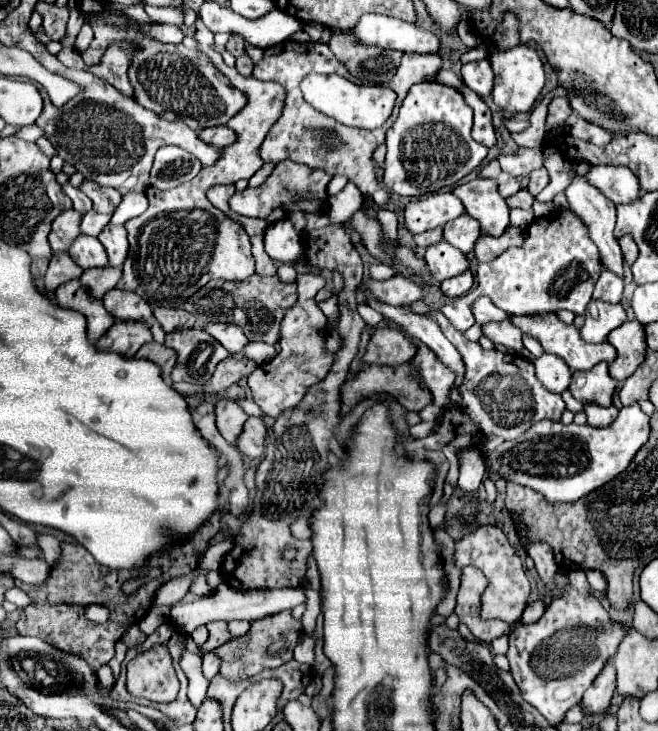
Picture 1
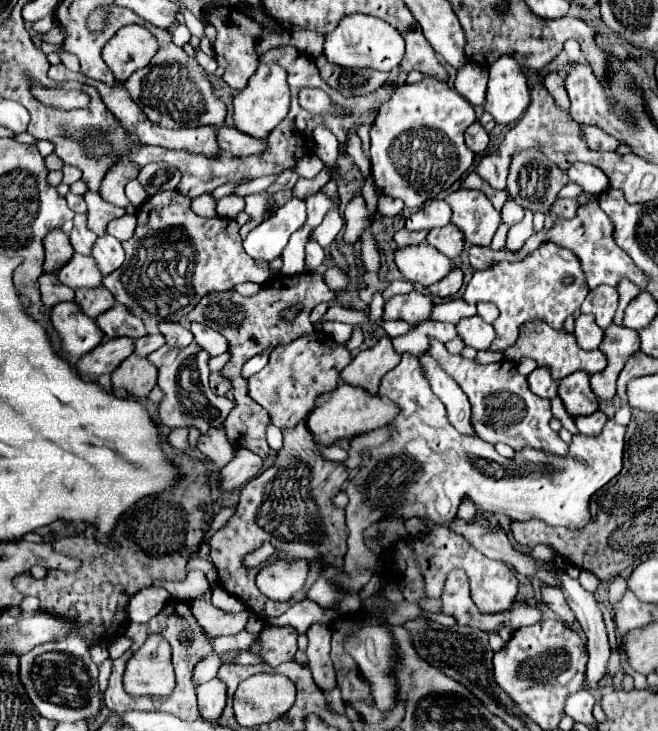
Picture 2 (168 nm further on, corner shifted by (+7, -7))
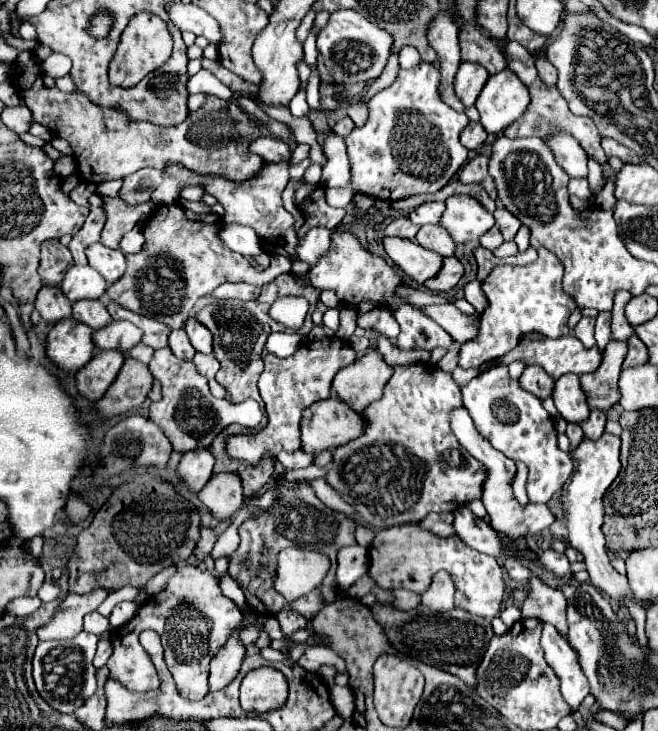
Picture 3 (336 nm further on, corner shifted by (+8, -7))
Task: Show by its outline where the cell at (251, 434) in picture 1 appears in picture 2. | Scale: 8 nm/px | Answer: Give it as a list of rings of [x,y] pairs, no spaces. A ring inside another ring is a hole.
[[[239,447],[235,451],[235,457],[221,469],[221,485],[223,485],[223,489],[233,491],[235,487],[245,485],[247,481],[251,481],[261,471],[261,465],[263,465],[261,457],[257,457],[249,449]]]

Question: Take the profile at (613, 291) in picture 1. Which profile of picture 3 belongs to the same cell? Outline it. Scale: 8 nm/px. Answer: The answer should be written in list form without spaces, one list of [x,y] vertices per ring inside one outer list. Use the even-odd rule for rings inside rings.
[[[600,313],[596,317],[596,347],[604,351],[606,343],[612,339],[610,335],[610,313]]]

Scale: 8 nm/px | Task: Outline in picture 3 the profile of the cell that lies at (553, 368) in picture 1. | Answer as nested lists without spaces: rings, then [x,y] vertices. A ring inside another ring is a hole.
[[[540,365],[526,367],[524,373],[520,375],[518,383],[524,391],[536,395],[538,399],[548,399],[552,395],[552,389],[554,389],[554,379],[550,379],[548,373]]]

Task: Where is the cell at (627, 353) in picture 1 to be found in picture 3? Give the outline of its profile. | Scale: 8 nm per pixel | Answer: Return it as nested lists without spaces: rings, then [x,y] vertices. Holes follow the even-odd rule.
[[[610,341],[604,349],[604,357],[600,367],[590,373],[580,377],[582,391],[586,393],[588,405],[592,409],[610,409],[620,401],[620,391],[618,391],[618,379],[622,371],[622,361],[626,357],[628,345],[622,341]]]

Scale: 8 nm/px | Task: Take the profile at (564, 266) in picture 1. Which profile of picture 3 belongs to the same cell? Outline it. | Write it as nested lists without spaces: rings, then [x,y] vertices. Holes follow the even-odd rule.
[[[538,249],[538,259],[530,265],[512,267],[498,265],[482,283],[488,297],[488,307],[480,315],[480,331],[474,339],[460,345],[458,365],[462,369],[480,367],[512,351],[522,335],[542,333],[546,337],[568,335],[568,317],[576,309],[570,297],[562,291],[562,263],[546,249]]]

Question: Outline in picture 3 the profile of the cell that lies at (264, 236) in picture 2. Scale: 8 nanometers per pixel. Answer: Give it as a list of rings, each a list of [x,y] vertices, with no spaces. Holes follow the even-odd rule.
[[[224,223],[218,237],[228,249],[232,249],[244,257],[254,257],[254,255],[262,253],[262,247],[258,245],[258,235],[254,233],[254,229],[250,229],[246,225]]]

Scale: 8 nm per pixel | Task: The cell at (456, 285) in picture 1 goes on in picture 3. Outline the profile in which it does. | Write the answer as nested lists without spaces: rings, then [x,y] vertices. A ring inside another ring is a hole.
[[[446,257],[442,261],[442,269],[436,273],[436,277],[430,277],[424,285],[432,291],[450,291],[462,277],[464,269],[462,263],[456,257]]]

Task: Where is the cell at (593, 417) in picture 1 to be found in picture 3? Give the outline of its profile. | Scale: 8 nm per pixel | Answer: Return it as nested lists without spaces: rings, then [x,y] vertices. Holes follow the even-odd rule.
[[[592,409],[590,417],[580,423],[580,427],[584,429],[584,435],[588,439],[598,439],[604,433],[604,425],[606,425],[606,413],[600,409]]]

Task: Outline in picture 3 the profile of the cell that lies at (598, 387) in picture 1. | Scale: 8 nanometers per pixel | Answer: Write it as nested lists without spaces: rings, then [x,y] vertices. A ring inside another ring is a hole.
[[[572,373],[556,381],[552,399],[558,407],[560,417],[566,419],[568,423],[582,423],[590,413],[586,395],[582,393],[582,387],[580,387],[580,377],[574,377]]]

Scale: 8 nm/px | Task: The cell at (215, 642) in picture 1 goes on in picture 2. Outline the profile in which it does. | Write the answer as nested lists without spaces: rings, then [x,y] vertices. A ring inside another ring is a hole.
[[[193,599],[189,605],[191,605],[191,613],[197,619],[197,623],[211,637],[237,635],[247,625],[247,617],[249,617],[247,613],[235,613],[235,615],[219,613],[219,609],[213,609],[213,605],[205,599]]]

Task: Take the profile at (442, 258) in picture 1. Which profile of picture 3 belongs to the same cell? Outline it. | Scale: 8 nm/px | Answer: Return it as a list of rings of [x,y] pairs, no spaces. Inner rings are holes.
[[[384,237],[384,251],[410,279],[418,283],[434,277],[442,267],[442,257],[438,253],[422,249],[422,245],[410,239]]]

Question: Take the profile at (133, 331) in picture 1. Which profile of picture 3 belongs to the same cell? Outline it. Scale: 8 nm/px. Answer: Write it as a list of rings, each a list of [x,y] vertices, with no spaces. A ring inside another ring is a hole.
[[[96,351],[92,361],[76,373],[76,389],[88,401],[98,401],[116,379],[124,355],[118,351]]]

